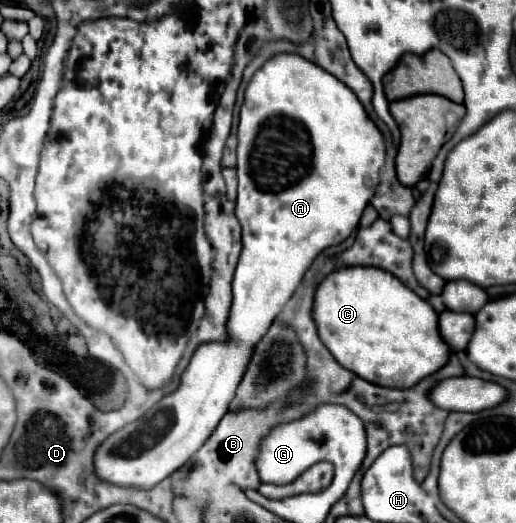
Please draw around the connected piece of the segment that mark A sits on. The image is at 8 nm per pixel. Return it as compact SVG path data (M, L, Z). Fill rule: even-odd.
M272 55L252 75L252 79L250 79L250 83L244 91L244 103L240 107L240 123L238 123L236 137L238 137L238 147L236 147L236 175L238 175L236 217L242 225L244 249L242 249L242 255L240 255L240 261L238 261L238 267L236 267L236 273L234 273L234 279L232 279L232 307L230 307L230 315L228 315L228 343L202 343L200 347L196 347L188 367L180 375L180 385L176 387L176 391L164 395L144 417L140 417L138 421L122 427L120 431L114 431L112 435L108 435L108 439L104 439L104 443L100 443L96 447L96 451L94 451L94 475L104 483L112 483L114 487L150 489L150 487L158 485L160 481L164 481L166 477L170 477L174 471L178 471L206 443L206 439L212 435L212 431L216 429L220 419L230 409L232 395L236 395L236 387L240 385L240 379L244 377L244 367L248 367L248 357L252 357L252 347L266 335L268 327L272 325L276 315L282 311L284 303L296 291L296 287L302 281L302 277L304 277L306 269L310 267L310 263L326 247L342 243L352 233L352 229L358 225L360 215L362 215L364 207L368 205L368 201L372 199L374 189L380 181L378 173L380 173L380 167L384 165L384 155L386 155L382 133L368 119L368 115L366 115L362 103L356 99L356 95L352 95L352 91L348 91L348 87L344 87L344 83L340 83L340 79L336 79L328 71L320 71L320 67L316 67L314 63L308 63L308 59L300 59L300 55Z

